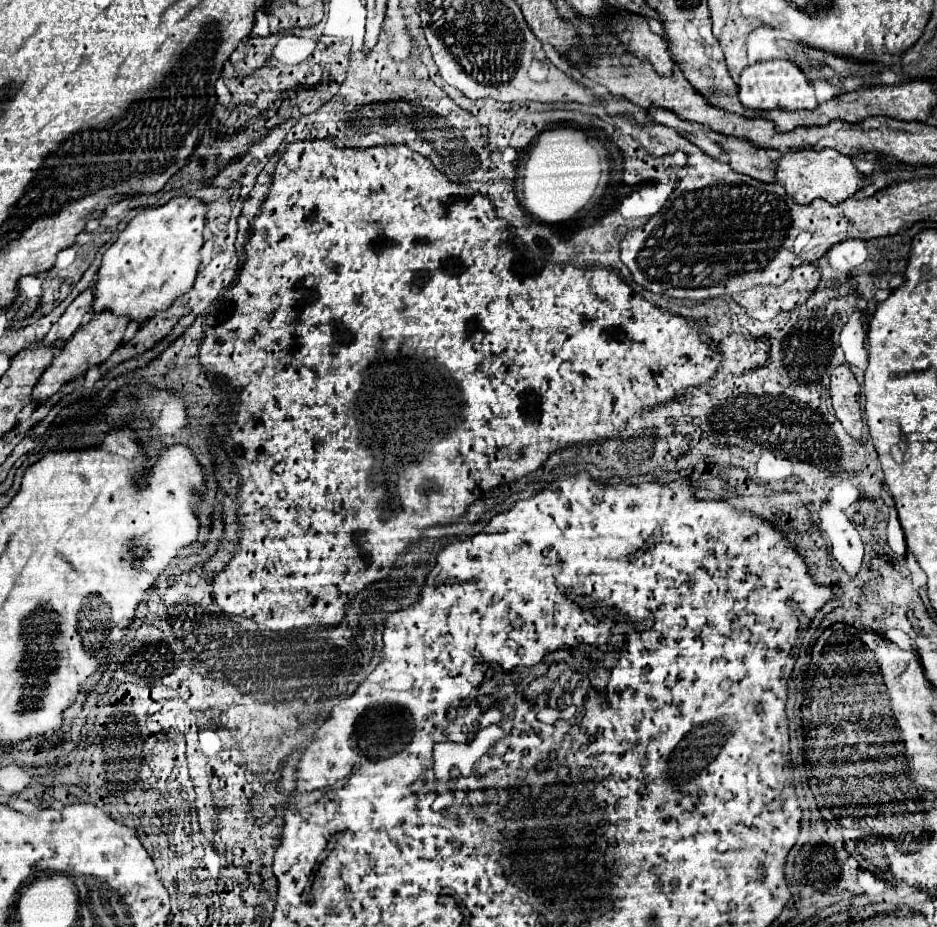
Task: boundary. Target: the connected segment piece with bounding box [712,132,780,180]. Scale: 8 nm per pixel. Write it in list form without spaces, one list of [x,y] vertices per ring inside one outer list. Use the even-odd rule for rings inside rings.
[[[712,132],[714,140],[724,148],[724,152],[730,156],[730,166],[736,172],[742,172],[756,180],[774,180],[774,160],[780,156],[778,150],[758,148],[750,140],[736,138],[736,136],[724,136],[720,132]]]

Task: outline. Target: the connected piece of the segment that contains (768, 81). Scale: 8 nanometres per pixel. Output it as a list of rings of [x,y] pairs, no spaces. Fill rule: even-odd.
[[[766,60],[766,62],[756,62],[748,68],[742,70],[740,74],[740,92],[738,98],[742,106],[754,108],[754,110],[812,110],[816,108],[816,96],[814,88],[810,86],[808,78],[804,72],[792,64],[790,60]]]

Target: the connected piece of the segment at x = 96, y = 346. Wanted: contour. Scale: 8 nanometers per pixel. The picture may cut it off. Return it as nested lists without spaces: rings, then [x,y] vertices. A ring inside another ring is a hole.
[[[98,312],[88,324],[80,326],[72,334],[72,340],[68,340],[66,346],[58,352],[58,356],[54,356],[52,364],[46,368],[46,372],[42,374],[40,382],[36,384],[36,390],[34,390],[36,402],[48,400],[54,392],[60,390],[60,386],[64,382],[68,382],[70,378],[74,378],[78,374],[84,374],[90,366],[104,362],[114,352],[114,348],[118,348],[126,326],[128,326],[128,320],[124,320],[124,316],[116,316],[114,312]]]

